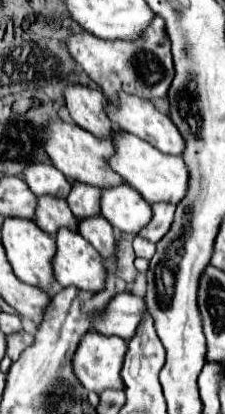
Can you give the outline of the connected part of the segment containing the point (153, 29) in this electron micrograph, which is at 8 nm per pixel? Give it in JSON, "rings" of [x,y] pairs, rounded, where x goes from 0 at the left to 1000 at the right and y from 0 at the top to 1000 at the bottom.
{"rings":[[[684,39],[649,72],[604,97],[453,97],[391,77],[311,82],[293,111],[338,155],[453,213],[471,232],[551,217],[622,237],[729,237],[764,198],[764,130],[747,82],[729,72],[729,48]]]}

